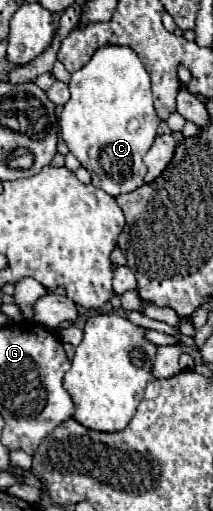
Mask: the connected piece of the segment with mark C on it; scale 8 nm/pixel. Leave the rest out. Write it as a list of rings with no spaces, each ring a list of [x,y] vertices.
[[[105,45],[97,49],[91,61],[71,75],[69,91],[71,99],[67,101],[59,117],[61,137],[65,139],[69,151],[91,173],[91,183],[113,197],[139,189],[147,173],[143,155],[151,149],[161,119],[155,115],[151,99],[151,81],[137,53],[131,47],[123,45]]]

